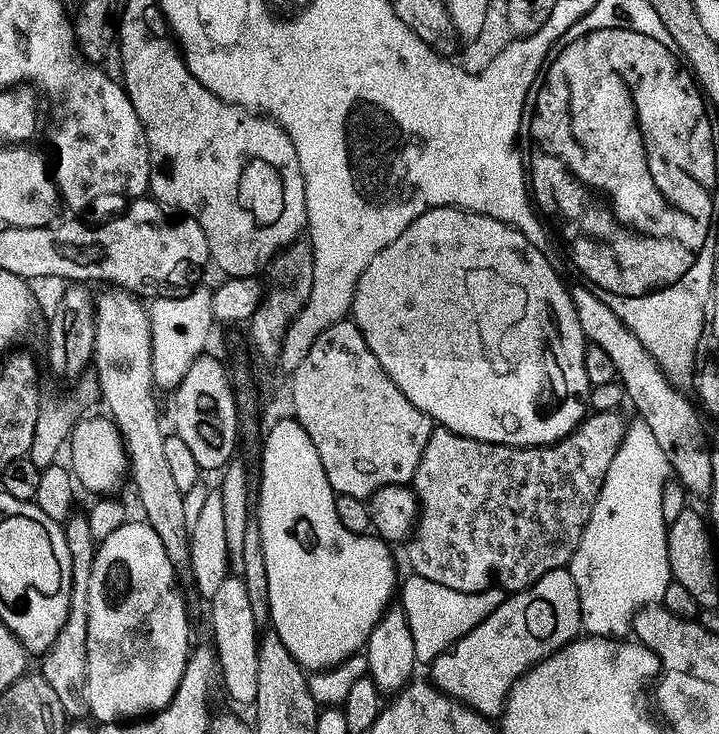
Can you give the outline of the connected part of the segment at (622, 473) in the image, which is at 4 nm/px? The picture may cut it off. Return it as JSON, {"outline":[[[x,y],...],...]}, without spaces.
{"outline":[[[639,418],[633,421],[628,424],[628,433],[614,454],[614,462],[610,462],[610,470],[606,470],[600,496],[590,514],[588,525],[584,527],[580,546],[567,566],[574,578],[574,586],[580,592],[580,623],[583,631],[590,636],[627,637],[632,617],[645,606],[659,605],[666,594],[666,586],[672,580],[668,565],[666,516],[664,520],[664,512],[660,509],[660,503],[664,500],[664,483],[668,476],[670,480],[668,459],[666,454],[662,454],[662,446],[658,446],[654,434],[650,434],[650,426],[646,426],[646,422]]]}

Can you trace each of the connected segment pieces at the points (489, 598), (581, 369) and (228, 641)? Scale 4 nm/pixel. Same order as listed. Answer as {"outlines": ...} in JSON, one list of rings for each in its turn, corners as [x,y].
{"outlines":[[[[408,574],[404,580],[404,589],[399,589],[398,600],[404,609],[410,638],[414,638],[414,654],[417,661],[430,662],[438,654],[457,644],[474,626],[478,626],[502,603],[506,593],[502,588],[491,588],[485,592],[463,592],[450,590],[450,586],[438,586],[430,578]]],[[[431,208],[426,210],[426,214],[414,218],[414,222],[410,222],[410,226],[406,226],[406,230],[402,230],[402,234],[390,242],[390,246],[374,254],[370,266],[362,270],[356,283],[356,293],[352,296],[350,316],[358,326],[366,346],[370,346],[374,358],[378,358],[382,370],[386,370],[398,390],[402,390],[402,394],[406,394],[406,398],[410,398],[410,402],[414,402],[414,406],[418,406],[418,410],[425,412],[429,420],[439,427],[478,442],[505,444],[515,448],[555,444],[569,436],[584,419],[584,403],[588,400],[590,385],[584,365],[584,331],[574,310],[572,293],[567,287],[564,289],[559,274],[552,269],[552,262],[509,224],[477,212],[465,212],[463,208]]],[[[227,578],[215,591],[210,600],[212,606],[211,643],[216,649],[218,680],[228,691],[228,696],[236,704],[255,705],[258,694],[258,666],[256,665],[256,645],[258,629],[250,612],[250,601],[247,598],[243,579]]]]}

